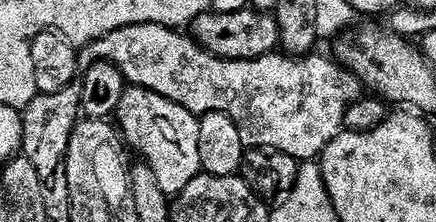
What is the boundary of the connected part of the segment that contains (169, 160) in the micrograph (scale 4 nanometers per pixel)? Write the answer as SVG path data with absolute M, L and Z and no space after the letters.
M128 85L125 86L124 96L118 105L114 119L125 144L133 152L136 150L138 154L145 155L148 158L145 159L147 166L154 169L154 177L158 177L158 189L162 189L164 195L169 197L180 195L182 189L186 189L186 185L190 185L190 181L194 181L194 177L198 177L202 173L200 170L200 154L198 153L200 120L186 109L182 109L182 105L178 105L145 87Z

